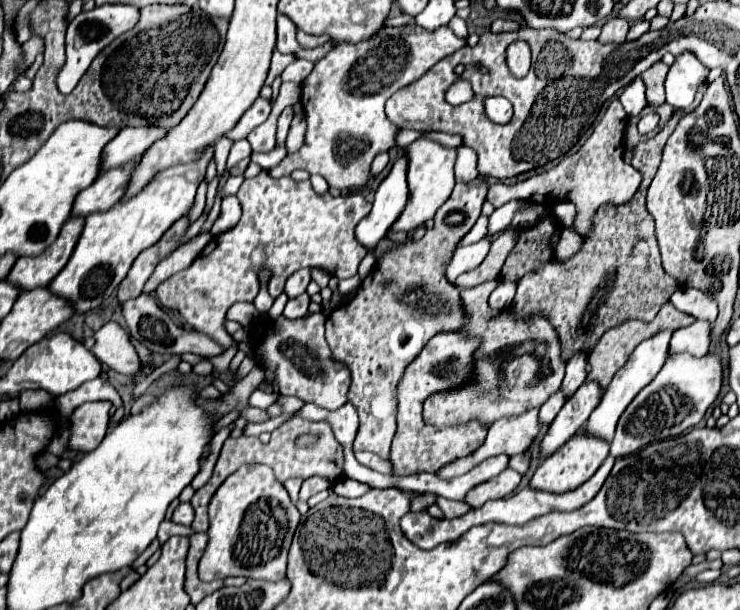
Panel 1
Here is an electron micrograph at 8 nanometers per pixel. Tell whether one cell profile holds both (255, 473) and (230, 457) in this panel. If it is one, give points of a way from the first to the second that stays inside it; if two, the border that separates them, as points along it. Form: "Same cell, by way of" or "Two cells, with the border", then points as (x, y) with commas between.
Two cells, with the border (221, 484), (230, 475), (233, 475), (235, 470), (238, 470), (245, 464), (264, 464), (270, 466), (270, 469), (273, 469), (275, 478), (281, 482)

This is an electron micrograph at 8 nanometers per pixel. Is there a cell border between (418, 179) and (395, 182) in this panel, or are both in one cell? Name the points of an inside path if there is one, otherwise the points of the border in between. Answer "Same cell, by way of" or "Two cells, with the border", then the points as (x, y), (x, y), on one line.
Two cells, with the border (390, 229), (393, 222), (397, 220), (405, 209), (408, 200), (408, 182), (406, 179), (408, 159), (404, 155)

